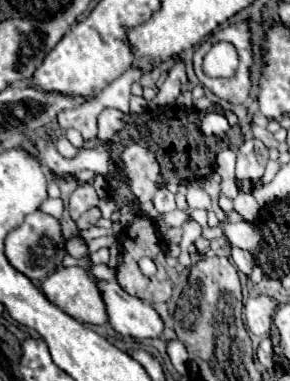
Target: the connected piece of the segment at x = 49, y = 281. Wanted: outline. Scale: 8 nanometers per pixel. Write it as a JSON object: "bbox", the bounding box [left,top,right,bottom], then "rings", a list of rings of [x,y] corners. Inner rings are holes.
{"bbox":[43,268,107,324],"rings":[[[61,268],[45,278],[43,294],[79,322],[107,324],[107,308],[101,290],[85,268]]]}

